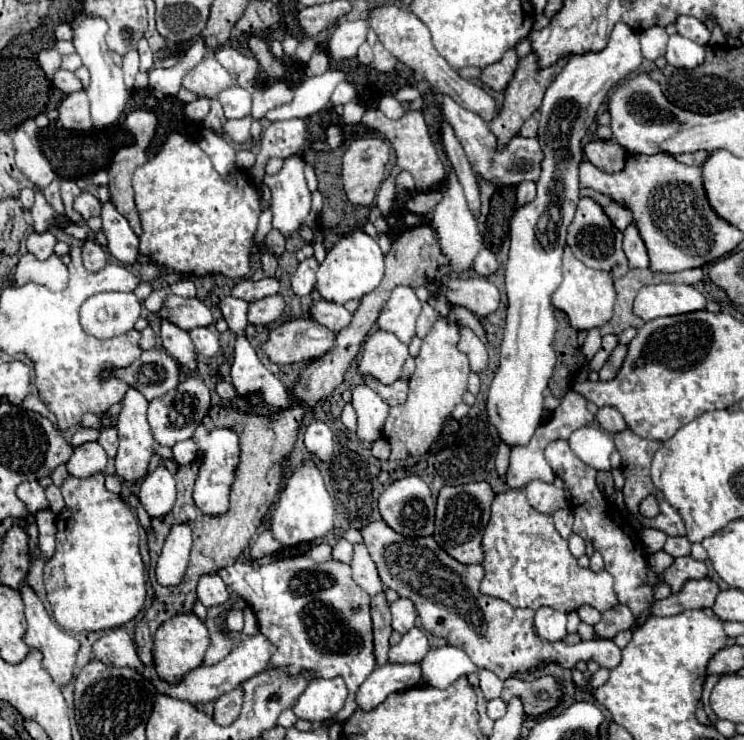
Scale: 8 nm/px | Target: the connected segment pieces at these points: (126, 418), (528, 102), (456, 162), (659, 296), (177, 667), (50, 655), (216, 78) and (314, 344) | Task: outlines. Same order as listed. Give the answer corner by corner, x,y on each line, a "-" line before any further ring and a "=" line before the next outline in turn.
129,388
123,398
121,414
117,420
117,430
119,430
119,450
115,456
115,472
127,482
143,480
147,476
147,468
149,468
149,460
153,456
155,440
151,434
151,426
147,422
147,400
135,388
=
529,52
525,58
519,60
517,72
515,72
513,80
509,82
509,88
505,90
505,104
503,104
499,116
489,124
493,128
493,134
497,136
499,144
505,144
505,140
509,140
509,136
519,134
521,124
541,106
545,88
549,88
549,84
553,82
553,78
557,76
557,72
561,72
563,66
565,66
565,58
559,58
555,64
551,64
547,68
541,68
539,62
537,62
537,54
535,52
=
443,124
443,144
445,144
445,152
447,158
465,190
467,196
467,204
473,212
475,218
479,218
479,208
481,208
481,200
479,200
479,184
477,184
477,176
471,170
471,164
459,144
459,140
453,136
453,128
449,128
449,124
=
655,284
645,286
635,298
635,314
645,322
661,316
675,316
685,312
703,310
707,306
707,298
695,286
687,284
=
195,614
173,616
173,620
159,626
159,630
155,632
155,670
157,670
159,678
169,684
181,682
181,678
187,672
191,672
203,664
203,656
209,648
209,642
211,642
209,630
=
21,586
19,592
21,592
23,602
25,602
25,618
29,624
27,634
25,634
25,644
29,648
43,652
43,668
53,676
53,680
57,684
61,684
61,686
69,684
69,680
73,678
73,670
75,670
75,654
79,650
79,642
67,630
63,630
59,624
55,624
51,620
51,616
43,608
43,602
35,596
35,592
29,586
=
205,56
203,62
185,76
183,86
197,96
217,98
221,90
233,86
233,78
213,56
=
289,320
277,326
263,344
265,354
275,364
293,364
319,358
335,344
335,332
315,320

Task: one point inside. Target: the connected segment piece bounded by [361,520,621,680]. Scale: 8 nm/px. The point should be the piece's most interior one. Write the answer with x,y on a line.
496,636

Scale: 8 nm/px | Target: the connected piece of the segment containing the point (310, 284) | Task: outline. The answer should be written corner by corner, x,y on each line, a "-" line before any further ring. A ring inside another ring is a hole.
313,256
299,264
297,272
291,278
291,286
293,286
295,294
305,296
315,288
315,272
317,272
317,268
319,268
319,264
317,264
317,260

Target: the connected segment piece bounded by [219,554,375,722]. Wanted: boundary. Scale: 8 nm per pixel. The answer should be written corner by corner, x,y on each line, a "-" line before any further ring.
303,554
275,560
265,566
253,566
247,560
245,562
237,560
233,566
221,568
219,576
255,612
259,630
265,636
269,636
273,644
277,644
277,652
273,654
271,666
285,668
285,672
289,672
291,676
295,676
301,670
313,670
317,678
341,676
349,688
349,695
344,707
331,720
342,722
350,718
357,709
355,690
361,686
361,682
365,682
365,678
375,668
373,626
371,626
371,614
369,614
371,596
353,582
351,566
335,562
335,560
317,564
308,555

